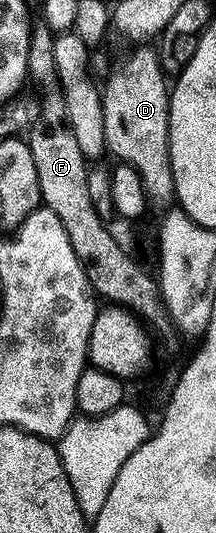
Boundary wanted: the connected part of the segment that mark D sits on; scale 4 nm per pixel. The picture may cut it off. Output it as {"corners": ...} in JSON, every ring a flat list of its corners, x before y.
{"corners":[[134,48,115,68,101,87,105,149,118,157,124,166,131,166,144,184,146,201,151,207,175,205,174,177,170,163,170,91,167,75,158,62,154,48]]}

